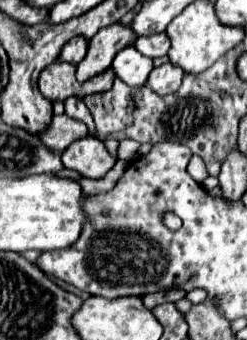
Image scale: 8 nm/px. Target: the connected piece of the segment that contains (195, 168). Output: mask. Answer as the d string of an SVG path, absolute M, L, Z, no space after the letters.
M193 155L193 157L191 157L187 171L189 171L189 175L191 175L197 183L203 183L203 181L207 179L207 175L209 175L209 173L207 173L207 169L205 169L203 159L199 159L199 155Z

